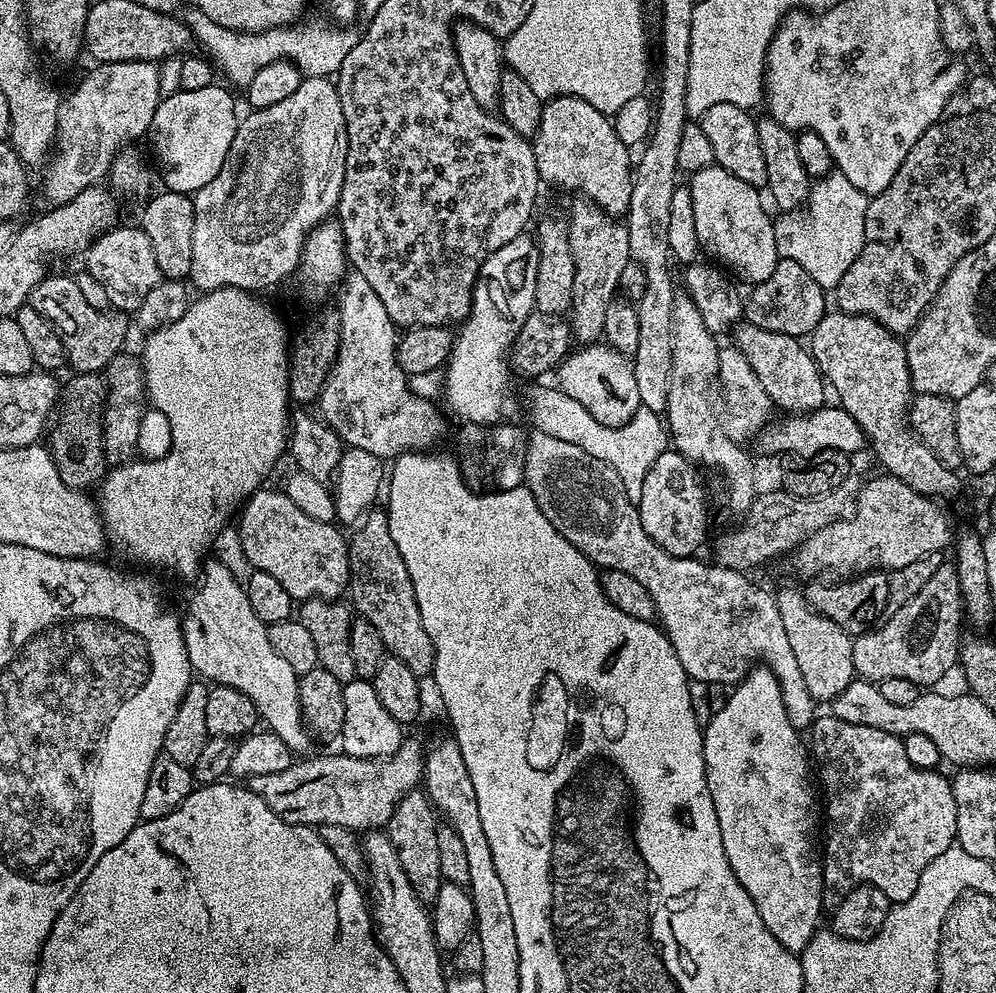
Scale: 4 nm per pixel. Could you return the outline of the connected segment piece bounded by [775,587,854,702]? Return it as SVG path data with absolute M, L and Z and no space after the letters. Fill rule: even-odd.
M798 587L784 588L781 592L775 593L778 614L782 616L782 626L786 629L786 639L790 641L790 646L794 649L794 659L798 662L799 669L802 670L802 679L806 682L806 690L817 702L831 702L836 699L846 686L854 679L854 662L852 661L852 642L853 637L839 628L830 618L820 615L808 605L808 600L803 591Z

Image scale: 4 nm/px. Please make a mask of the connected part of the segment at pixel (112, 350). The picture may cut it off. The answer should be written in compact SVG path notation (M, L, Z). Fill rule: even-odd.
M46 275L34 286L30 303L34 310L41 312L59 330L65 359L75 373L103 371L113 357L125 347L128 324L130 328L129 317L112 310L105 310L103 307L90 306L71 275L69 277Z

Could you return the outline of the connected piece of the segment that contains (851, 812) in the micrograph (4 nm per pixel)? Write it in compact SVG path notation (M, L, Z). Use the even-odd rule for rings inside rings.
M820 714L812 721L810 735L812 735L812 744L810 740L810 756L814 761L815 771L818 773L818 784L822 789L823 803L824 800L828 803L826 824L828 820L829 854L836 859L836 864L842 871L849 872L853 876L853 881L873 885L887 894L894 894L896 892L895 899L897 901L910 898L916 890L920 874L926 870L926 866L930 866L930 862L934 862L934 858L938 858L938 854L942 854L947 848L953 847L956 840L956 803L954 802L954 794L952 793L952 780L949 777L939 776L941 773L936 770L915 768L910 762L910 758L906 758L903 739L899 736L890 736L887 732L879 732L877 728L858 726L857 724L843 724L837 716L831 714L825 714L824 716L824 714Z

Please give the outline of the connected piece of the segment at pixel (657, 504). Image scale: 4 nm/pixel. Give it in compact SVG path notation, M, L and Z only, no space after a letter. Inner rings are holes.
M666 450L646 470L646 482L642 482L638 501L642 526L652 541L672 556L695 557L708 536L708 504L696 472L699 472L697 465L680 452Z

